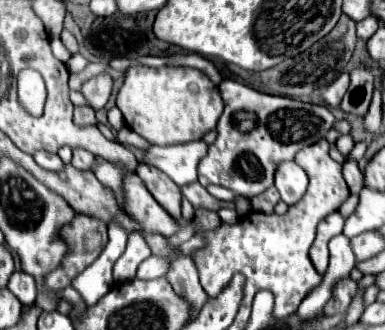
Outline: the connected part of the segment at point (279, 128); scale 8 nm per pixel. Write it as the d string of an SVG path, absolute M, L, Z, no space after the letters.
M222 80L218 90L224 100L224 112L216 126L218 138L214 144L208 146L208 154L200 160L200 166L198 166L198 182L204 188L210 184L216 184L216 186L224 186L240 196L246 196L246 198L262 194L264 190L268 190L272 186L274 172L280 162L294 160L298 150L320 142L334 124L334 116L326 106L314 106L314 104L304 104L304 102L284 98L284 96L264 94L264 92L258 92L236 80Z

